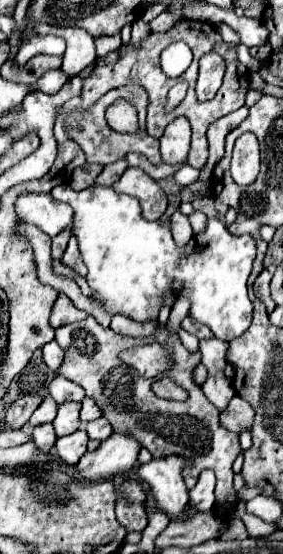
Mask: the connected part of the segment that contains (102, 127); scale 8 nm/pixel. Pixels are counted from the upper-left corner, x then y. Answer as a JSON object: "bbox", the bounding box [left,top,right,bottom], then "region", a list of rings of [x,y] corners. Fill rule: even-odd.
{"bbox":[65,85,161,165],"region":[[[127,85],[127,87],[121,87],[121,89],[115,89],[115,91],[109,91],[105,93],[97,103],[93,103],[93,107],[89,107],[87,111],[69,111],[67,117],[65,117],[65,129],[67,129],[67,135],[69,139],[73,139],[75,143],[79,143],[79,147],[83,149],[85,153],[85,159],[87,163],[101,163],[101,165],[107,165],[115,159],[121,159],[125,157],[127,153],[131,151],[141,151],[151,163],[159,165],[161,163],[161,157],[159,157],[159,141],[155,137],[149,137],[146,131],[146,115],[147,115],[148,95],[137,85]],[[119,99],[129,99],[135,109],[137,109],[137,117],[139,117],[139,131],[137,133],[117,133],[113,131],[107,121],[105,121],[105,111],[109,105],[113,105],[115,101]]]}

